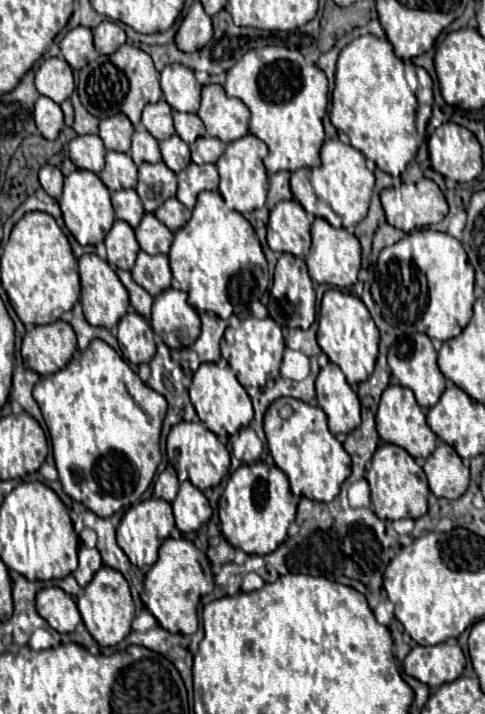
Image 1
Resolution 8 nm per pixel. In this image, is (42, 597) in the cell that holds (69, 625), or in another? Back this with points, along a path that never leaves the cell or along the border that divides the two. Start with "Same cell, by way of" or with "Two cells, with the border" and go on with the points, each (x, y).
Same cell, by way of (56, 598)

